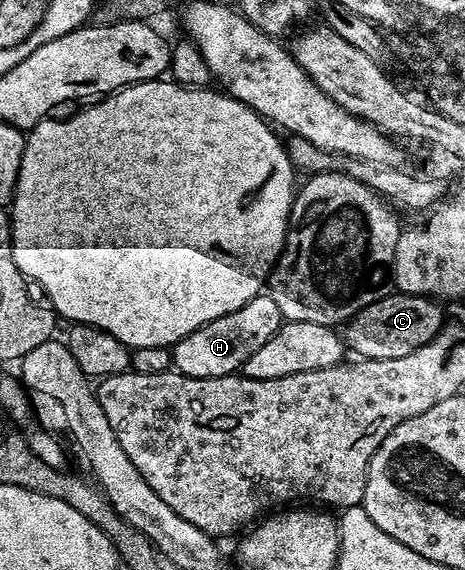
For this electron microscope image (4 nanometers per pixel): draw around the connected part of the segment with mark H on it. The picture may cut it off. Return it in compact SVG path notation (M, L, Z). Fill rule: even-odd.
M260 292L256 298L249 300L249 304L237 308L237 312L229 312L213 320L175 343L174 369L194 378L216 378L242 371L245 360L249 360L249 356L253 356L253 352L257 352L269 336L276 334L284 321L270 293Z

